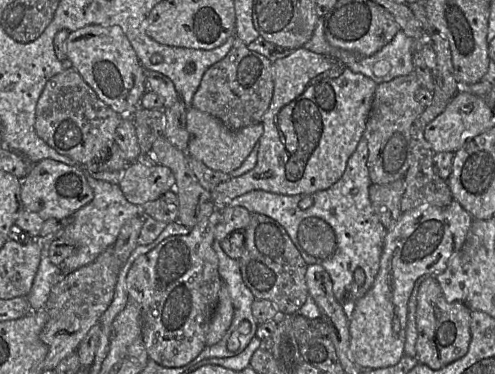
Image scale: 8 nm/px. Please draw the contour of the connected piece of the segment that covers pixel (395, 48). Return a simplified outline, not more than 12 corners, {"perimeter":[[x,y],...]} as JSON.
{"perimeter":[[319,18],[303,47],[381,84],[414,72],[417,43],[402,30],[374,55],[333,47]]}

